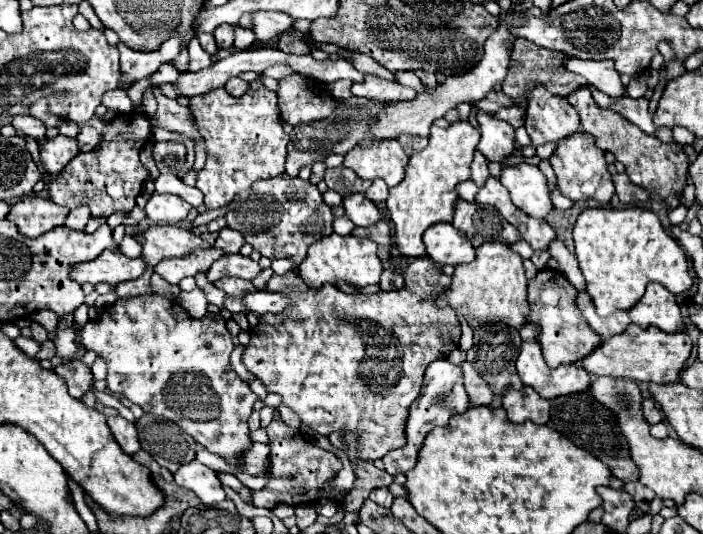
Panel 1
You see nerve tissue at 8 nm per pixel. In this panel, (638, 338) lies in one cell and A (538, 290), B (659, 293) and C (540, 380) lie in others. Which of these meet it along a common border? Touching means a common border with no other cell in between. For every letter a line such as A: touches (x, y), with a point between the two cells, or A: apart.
A: touches (592, 352)
B: touches (646, 327)
C: touches (584, 368)

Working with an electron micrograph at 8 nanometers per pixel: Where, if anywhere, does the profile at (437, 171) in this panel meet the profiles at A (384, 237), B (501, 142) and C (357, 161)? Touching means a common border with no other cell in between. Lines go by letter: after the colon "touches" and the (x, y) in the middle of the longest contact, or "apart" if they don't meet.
A: touches (392, 231)
B: touches (478, 140)
C: touches (404, 174)

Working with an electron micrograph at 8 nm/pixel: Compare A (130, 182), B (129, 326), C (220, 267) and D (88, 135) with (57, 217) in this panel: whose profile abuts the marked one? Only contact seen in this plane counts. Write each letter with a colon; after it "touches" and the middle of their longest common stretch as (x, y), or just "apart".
A: touches (57, 203)
B: apart
C: apart
D: apart

